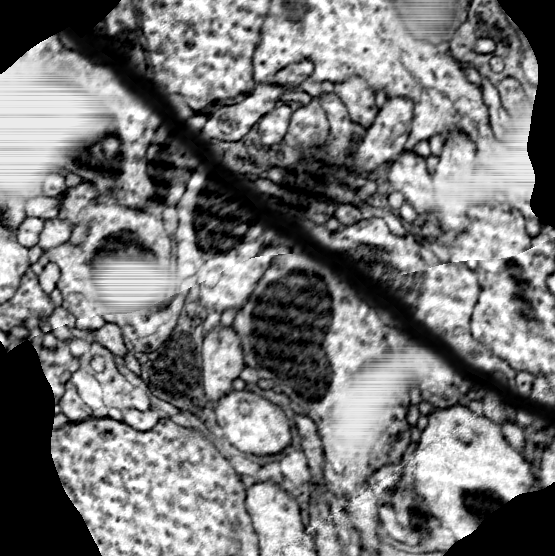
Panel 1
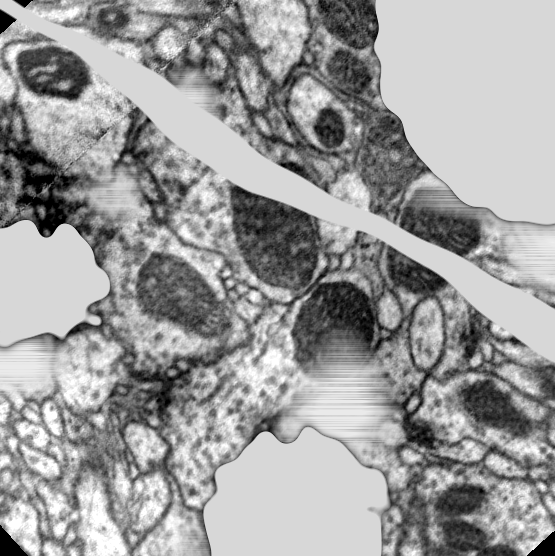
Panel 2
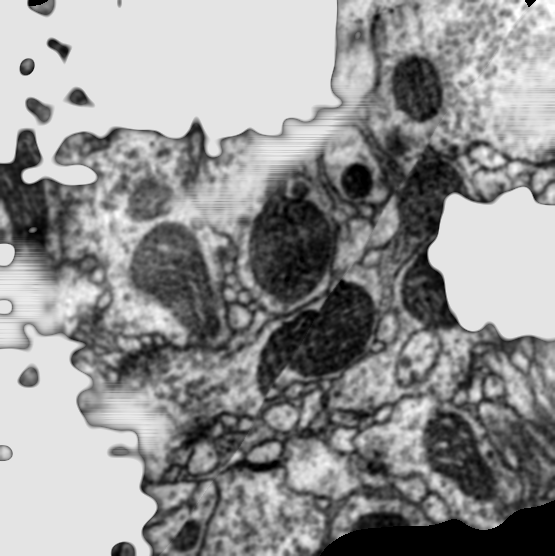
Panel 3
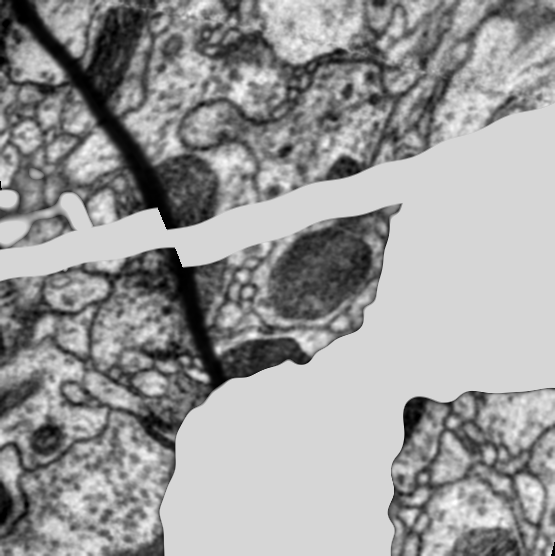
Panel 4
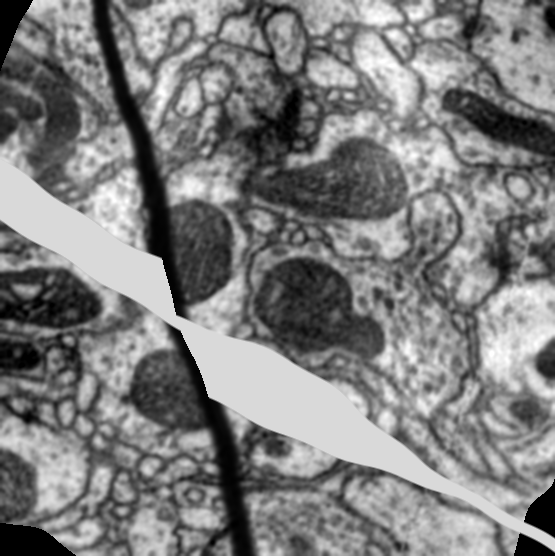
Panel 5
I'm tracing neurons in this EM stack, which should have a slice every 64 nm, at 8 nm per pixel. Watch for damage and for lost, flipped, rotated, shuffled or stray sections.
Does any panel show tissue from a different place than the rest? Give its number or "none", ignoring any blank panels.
none

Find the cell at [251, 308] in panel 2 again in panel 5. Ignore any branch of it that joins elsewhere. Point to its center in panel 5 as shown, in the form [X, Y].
[263, 222]

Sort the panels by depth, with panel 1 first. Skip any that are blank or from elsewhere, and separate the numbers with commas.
1, 5, 4, 3, 2

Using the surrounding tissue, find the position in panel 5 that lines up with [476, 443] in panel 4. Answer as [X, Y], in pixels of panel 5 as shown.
[127, 484]

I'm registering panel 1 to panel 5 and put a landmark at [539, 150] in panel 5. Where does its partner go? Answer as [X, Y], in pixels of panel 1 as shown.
[539, 362]

